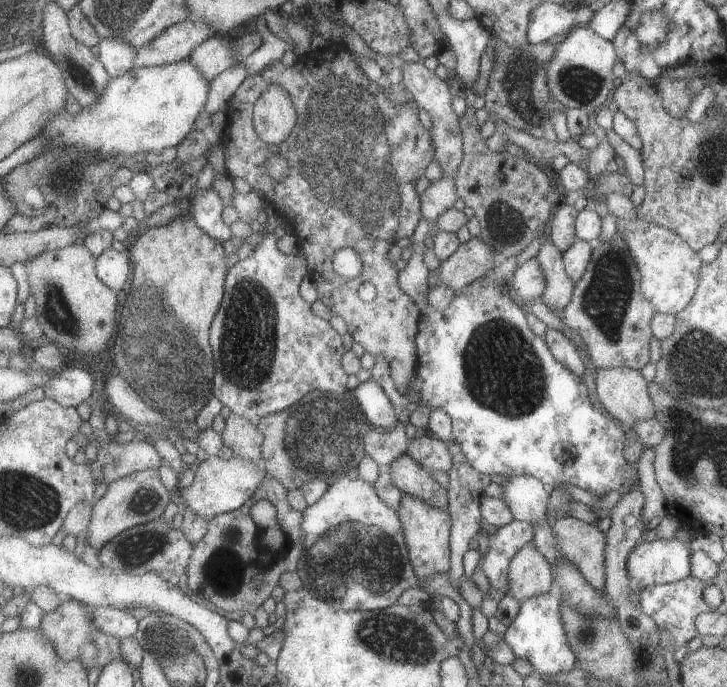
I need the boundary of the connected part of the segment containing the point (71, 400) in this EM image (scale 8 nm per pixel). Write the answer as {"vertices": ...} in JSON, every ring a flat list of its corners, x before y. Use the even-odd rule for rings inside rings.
{"vertices":[[79,366,61,368,42,388,45,396,66,407,75,407,91,401,95,390,92,373]]}

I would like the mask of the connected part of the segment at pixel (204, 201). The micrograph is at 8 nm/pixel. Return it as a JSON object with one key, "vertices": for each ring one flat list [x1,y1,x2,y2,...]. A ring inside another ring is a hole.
{"vertices":[[209,186,206,189,197,190,191,199,193,201,191,211,199,226,219,242,223,244,229,242,234,235,231,228,225,224,222,214,226,204,221,196,213,190,212,186]]}

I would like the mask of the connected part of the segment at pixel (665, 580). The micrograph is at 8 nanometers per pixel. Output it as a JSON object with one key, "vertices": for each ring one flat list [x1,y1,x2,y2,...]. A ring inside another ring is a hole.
{"vertices":[[696,534,694,537,695,542,690,545,683,544,674,537,669,540,655,539,637,544,627,554,627,560,625,560,625,572,627,572,629,583,632,582,636,585,635,590,645,590,647,586,674,583,690,576,689,556,691,556,691,548,697,545,699,536]]}

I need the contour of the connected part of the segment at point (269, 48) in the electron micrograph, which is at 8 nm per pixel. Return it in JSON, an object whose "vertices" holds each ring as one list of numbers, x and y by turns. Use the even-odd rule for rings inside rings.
{"vertices":[[264,15,258,16,255,19,255,23,261,43,257,49,253,50,253,52,243,60,249,76,257,74,259,70,267,66,271,60,283,58,285,50,295,51,293,50,295,49,294,43,291,41,285,42,274,34,269,28]]}

